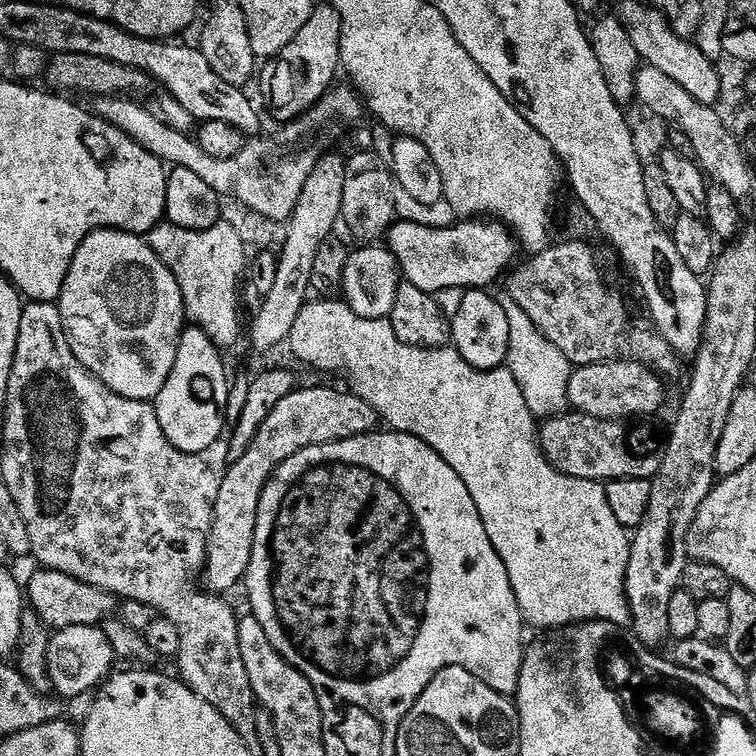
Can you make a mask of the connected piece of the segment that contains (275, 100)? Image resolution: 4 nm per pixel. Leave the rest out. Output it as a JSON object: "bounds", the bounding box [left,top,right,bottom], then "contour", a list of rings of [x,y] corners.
{"bounds":[258,2,341,123],"contour":[[[324,2],[324,5],[317,5],[306,25],[298,32],[294,41],[286,46],[271,60],[265,61],[261,67],[258,81],[262,84],[262,94],[268,100],[268,108],[271,114],[281,123],[288,123],[302,116],[313,107],[328,92],[328,89],[335,83],[334,76],[340,68],[341,54],[341,16],[332,7],[331,3]]]}

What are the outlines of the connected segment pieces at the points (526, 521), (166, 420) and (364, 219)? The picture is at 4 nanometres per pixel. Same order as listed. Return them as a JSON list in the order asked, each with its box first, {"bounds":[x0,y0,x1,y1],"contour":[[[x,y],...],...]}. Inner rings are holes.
[{"bounds":[290,298,632,630],"contour":[[[316,298],[305,304],[304,309],[300,311],[300,321],[294,326],[290,337],[291,343],[296,343],[292,352],[302,363],[309,364],[310,367],[317,368],[320,372],[333,372],[334,375],[341,376],[348,383],[345,385],[355,396],[370,402],[377,417],[382,418],[383,423],[385,420],[388,423],[385,425],[391,431],[405,432],[429,444],[452,467],[454,474],[458,474],[458,478],[462,478],[462,482],[466,482],[466,490],[470,490],[470,498],[474,498],[474,506],[478,506],[478,514],[482,514],[486,534],[490,534],[490,542],[494,542],[494,550],[498,550],[498,558],[502,558],[502,562],[506,566],[506,574],[510,574],[510,586],[514,586],[514,598],[518,598],[518,606],[520,613],[524,615],[525,625],[532,627],[533,624],[536,628],[548,628],[544,630],[559,630],[582,625],[587,620],[605,620],[616,624],[619,628],[628,628],[632,622],[632,611],[624,593],[624,583],[626,582],[626,566],[630,562],[630,546],[632,545],[629,529],[624,528],[614,516],[610,502],[607,501],[607,490],[603,483],[583,480],[582,478],[570,478],[566,474],[562,474],[544,457],[544,449],[540,447],[538,435],[538,420],[532,417],[533,412],[534,415],[540,416],[541,421],[545,421],[552,419],[553,416],[562,416],[569,411],[568,391],[570,390],[570,378],[574,366],[566,358],[566,354],[562,354],[562,350],[558,350],[558,346],[554,346],[554,342],[547,340],[538,330],[538,326],[534,326],[534,322],[530,322],[526,310],[522,310],[522,306],[518,306],[518,302],[505,299],[503,305],[510,324],[507,363],[506,366],[492,369],[489,372],[471,368],[452,346],[419,348],[403,344],[398,338],[398,334],[394,334],[388,320],[358,318],[358,314],[354,314],[354,310],[350,310],[350,306],[340,298]]]},{"bounds":[154,326,230,454],"contour":[[[195,326],[185,327],[180,336],[178,354],[174,358],[174,370],[170,370],[170,378],[166,378],[166,386],[157,394],[154,407],[158,414],[158,422],[166,434],[166,438],[180,452],[193,454],[207,453],[207,448],[212,448],[221,440],[226,432],[224,411],[227,406],[227,396],[230,385],[230,377],[224,369],[224,360],[221,349],[200,328]]]},{"bounds":[342,152,398,242],"contour":[[[356,152],[346,160],[346,190],[342,190],[343,227],[348,227],[360,242],[376,242],[387,237],[388,229],[397,223],[396,193],[398,185],[385,157],[377,152]]]}]

